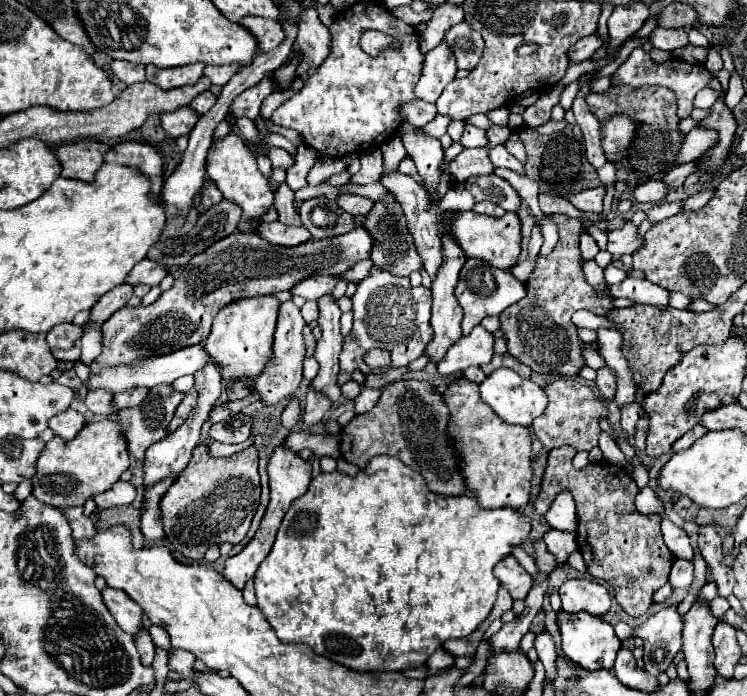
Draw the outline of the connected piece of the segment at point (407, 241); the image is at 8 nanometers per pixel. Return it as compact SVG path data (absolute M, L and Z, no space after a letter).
M391 195L387 197L385 203L373 205L373 209L363 219L363 227L367 227L371 231L371 235L379 235L379 239L371 251L371 259L377 267L383 267L383 269L391 271L393 275L401 275L401 277L407 277L411 271L421 269L423 263L415 251L415 245L411 243L411 235L407 235L407 227L403 223L403 211L399 211L399 205L395 203L395 199L391 199Z

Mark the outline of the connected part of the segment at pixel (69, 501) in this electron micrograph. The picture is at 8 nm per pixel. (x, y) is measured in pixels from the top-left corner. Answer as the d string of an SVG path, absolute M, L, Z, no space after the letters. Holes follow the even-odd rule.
M113 421L87 423L85 429L75 439L63 441L59 437L53 437L45 445L39 459L35 461L37 473L31 479L33 497L37 497L41 503L61 509L81 507L89 497L107 491L115 481L119 481L121 473L127 467L129 467L129 451L123 435L119 433L119 427ZM53 475L65 475L65 477L61 477L63 481L45 481Z

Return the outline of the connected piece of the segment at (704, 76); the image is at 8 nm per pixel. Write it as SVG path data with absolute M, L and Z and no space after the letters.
M639 45L631 51L631 55L627 57L627 61L617 69L617 73L611 77L611 85L629 85L629 87L643 87L643 85L665 85L667 89L671 89L675 95L677 95L677 103L679 103L679 109L677 109L677 117L679 119L685 119L691 115L693 111L693 99L695 95L705 89L713 79L713 73L709 73L703 65L691 65L683 59L669 59L665 63L655 63L649 53Z

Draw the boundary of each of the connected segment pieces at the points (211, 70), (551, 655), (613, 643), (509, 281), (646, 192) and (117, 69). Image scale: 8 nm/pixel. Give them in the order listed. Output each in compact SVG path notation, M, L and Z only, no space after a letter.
M238 63L221 66L208 65L203 75L209 78L213 85L224 86L241 67Z
M543 629L537 633L537 641L535 641L535 649L537 649L537 655L539 655L539 661L545 665L547 669L547 677L549 679L555 679L555 641L553 641L553 635Z
M559 611L557 613L557 627L561 633L561 649L573 663L581 665L587 671L613 667L615 655L621 649L621 641L617 639L613 627L603 617L591 615L587 611L577 611L577 613Z
M467 259L461 273L459 283L455 287L455 297L463 309L463 335L467 335L475 325L479 325L487 315L499 315L509 305L517 303L525 295L525 285L513 277L511 271L495 269L481 259Z
M647 181L633 189L633 199L639 203L659 203L667 193L667 187L661 181Z
M111 61L109 69L115 77L119 77L127 85L133 85L137 81L145 81L145 67L143 65L133 65L127 61Z

